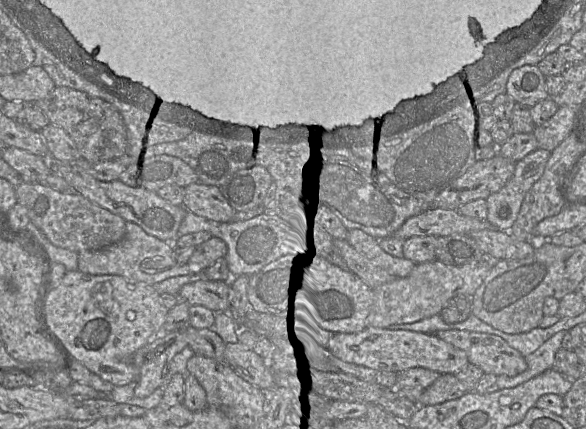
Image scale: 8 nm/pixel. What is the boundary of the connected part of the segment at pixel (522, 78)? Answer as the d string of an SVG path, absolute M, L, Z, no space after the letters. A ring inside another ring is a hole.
M525 65L515 69L509 76L506 94L516 103L533 107L549 98L545 78L536 65Z

